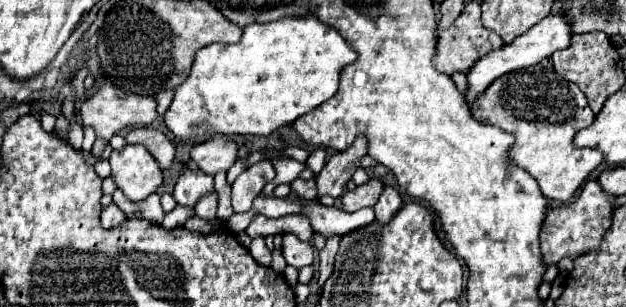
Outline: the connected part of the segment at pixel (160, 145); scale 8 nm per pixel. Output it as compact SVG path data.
M137 128L137 130L129 130L125 134L127 144L141 144L149 150L149 154L159 162L159 166L163 170L167 170L175 158L175 146L171 140L167 140L167 136L159 130L153 128Z

